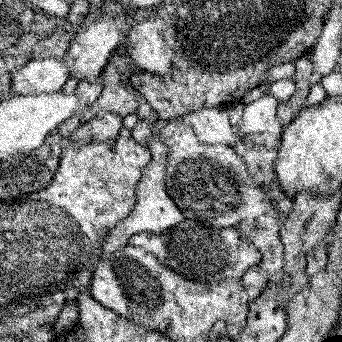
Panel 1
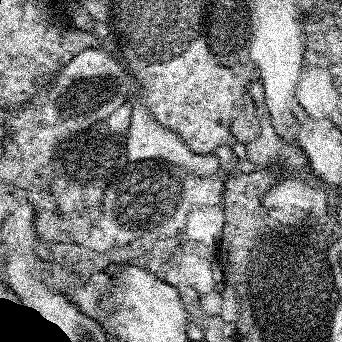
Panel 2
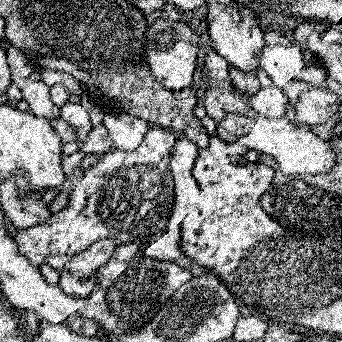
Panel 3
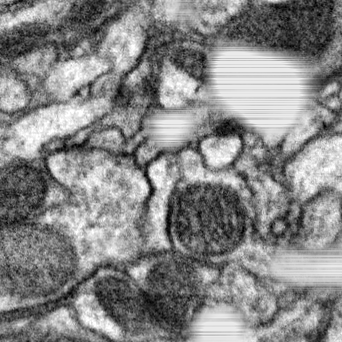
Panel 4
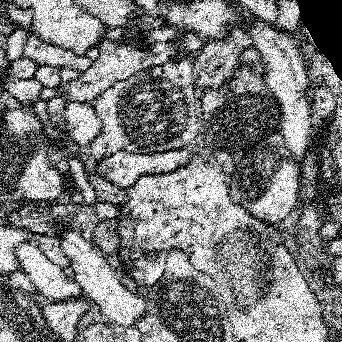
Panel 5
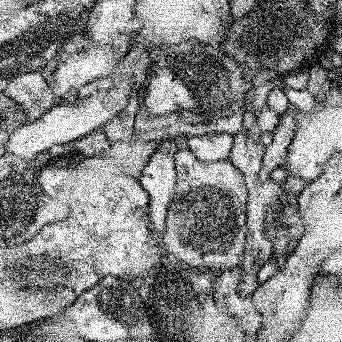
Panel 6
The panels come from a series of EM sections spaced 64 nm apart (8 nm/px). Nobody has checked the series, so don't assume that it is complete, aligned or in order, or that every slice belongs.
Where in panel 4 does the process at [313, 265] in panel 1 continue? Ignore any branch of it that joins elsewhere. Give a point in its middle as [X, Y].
[213, 219]

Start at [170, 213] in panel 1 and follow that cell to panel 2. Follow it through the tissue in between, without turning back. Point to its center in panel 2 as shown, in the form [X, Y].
[146, 139]

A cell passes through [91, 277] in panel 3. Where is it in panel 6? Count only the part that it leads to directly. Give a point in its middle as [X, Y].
[228, 301]

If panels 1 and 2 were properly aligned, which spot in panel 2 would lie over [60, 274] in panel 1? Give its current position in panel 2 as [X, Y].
[123, 27]

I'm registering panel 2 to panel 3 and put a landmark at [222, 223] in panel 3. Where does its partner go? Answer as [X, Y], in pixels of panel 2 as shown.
[185, 94]

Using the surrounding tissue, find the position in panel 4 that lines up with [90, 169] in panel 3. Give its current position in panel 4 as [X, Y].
[252, 192]

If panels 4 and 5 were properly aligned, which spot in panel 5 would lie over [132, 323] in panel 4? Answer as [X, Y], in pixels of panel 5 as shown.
[276, 153]

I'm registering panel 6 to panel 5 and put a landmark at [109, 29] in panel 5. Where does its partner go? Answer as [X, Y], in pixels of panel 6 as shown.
[297, 195]

